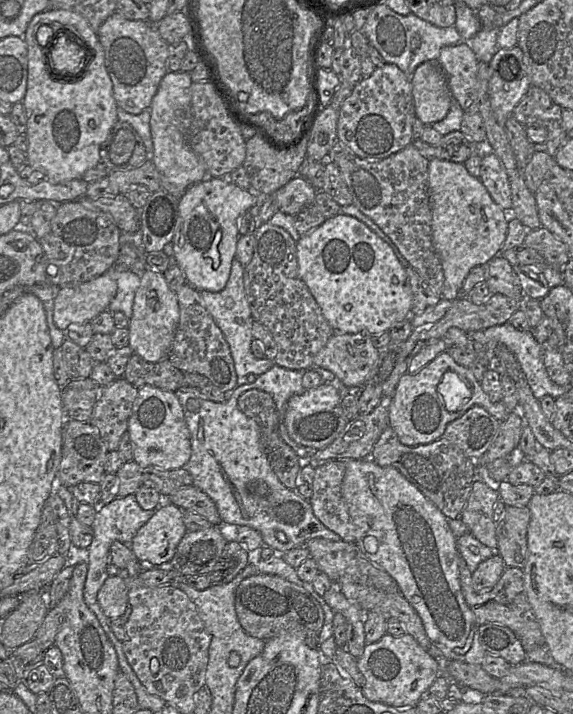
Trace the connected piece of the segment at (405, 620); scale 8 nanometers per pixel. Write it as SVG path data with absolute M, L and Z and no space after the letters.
M343 583L339 586L333 584L323 595L323 599L334 612L340 612L345 617L347 621L347 642L344 649L356 659L361 656L366 644L364 622L365 614L369 611L379 612L386 618L396 618L403 626L405 633L411 635L424 650L427 651L433 645L425 632L420 616L400 592L387 593L362 584Z

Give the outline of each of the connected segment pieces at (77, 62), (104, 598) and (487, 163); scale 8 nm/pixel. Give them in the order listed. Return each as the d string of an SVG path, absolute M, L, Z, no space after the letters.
M68 33L54 37L53 47L50 49L51 58L49 59L50 66L66 67L66 76L70 79L75 79L83 73L83 69L88 69L87 55L84 49L78 45L76 39Z
M117 575L109 576L100 588L97 600L109 619L120 618L129 604L125 580Z
M492 152L481 158L479 179L494 202L504 211L510 211L512 193L508 173L495 153Z

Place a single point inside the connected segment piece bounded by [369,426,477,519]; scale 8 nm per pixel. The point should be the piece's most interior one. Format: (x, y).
(440, 470)

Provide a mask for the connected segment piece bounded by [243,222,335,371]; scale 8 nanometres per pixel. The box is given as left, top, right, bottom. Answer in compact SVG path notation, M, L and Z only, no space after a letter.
M265 222L256 227L254 236L253 256L244 267L243 275L244 289L252 317L269 330L276 343L277 354L273 362L286 369L306 371L314 367L313 357L326 345L335 332L324 318L306 284L298 275L297 245L291 235L285 229Z

